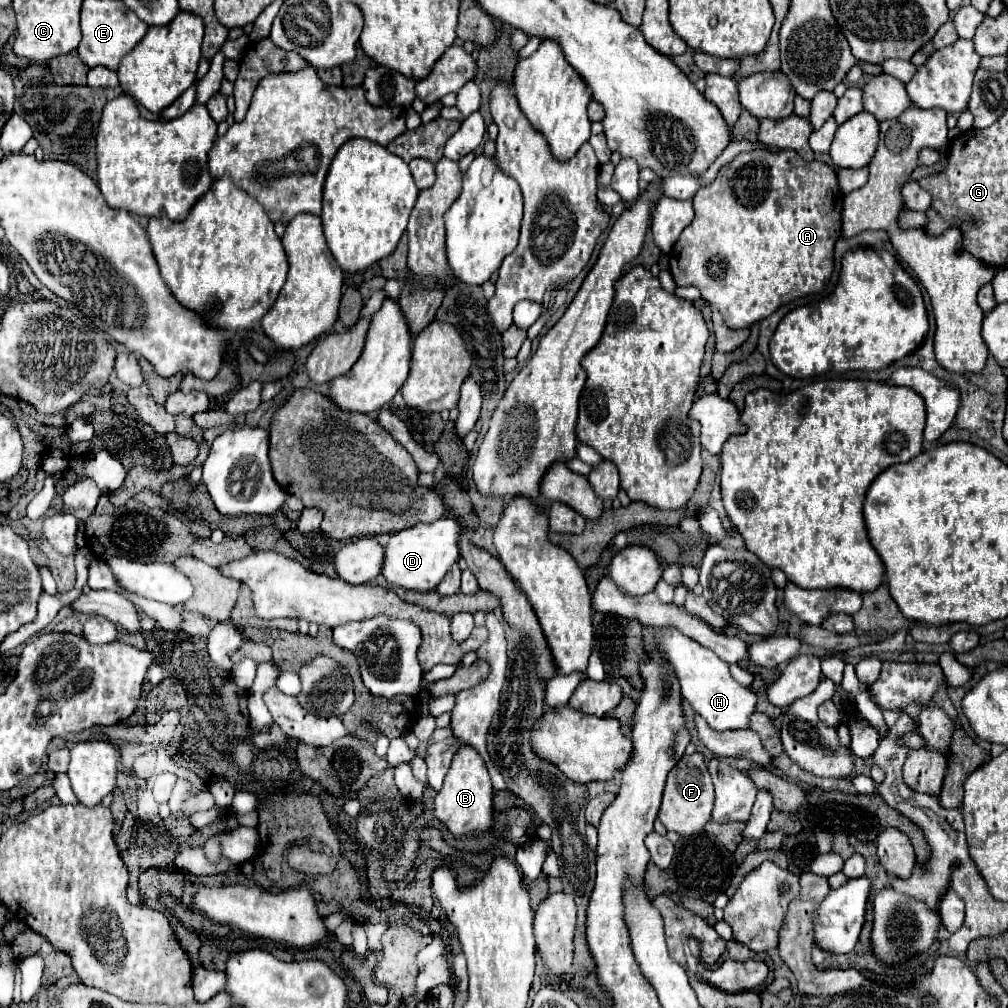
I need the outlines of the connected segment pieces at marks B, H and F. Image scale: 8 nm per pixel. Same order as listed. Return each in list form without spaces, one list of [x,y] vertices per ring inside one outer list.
[[[464,742],[458,744],[456,756],[452,758],[452,766],[444,778],[442,790],[436,794],[434,804],[436,818],[444,822],[454,836],[478,834],[488,830],[492,824],[492,784],[486,764],[482,756],[476,750],[468,748]]]
[[[642,624],[642,638],[646,642],[646,648],[662,656],[662,660],[668,660],[668,666],[676,672],[680,694],[690,706],[714,728],[714,730],[736,730],[746,728],[748,716],[754,712],[756,706],[756,694],[750,688],[742,688],[728,670],[728,664],[724,664],[710,648],[704,648],[702,644],[696,644],[696,640],[682,636],[678,628],[656,628]]]
[[[700,752],[682,756],[680,762],[668,772],[668,780],[666,780],[666,788],[664,788],[664,796],[662,796],[662,806],[658,812],[660,822],[666,826],[666,830],[678,832],[680,836],[696,834],[710,820],[712,804],[714,804],[714,788],[712,788],[708,768],[704,764],[704,756]]]

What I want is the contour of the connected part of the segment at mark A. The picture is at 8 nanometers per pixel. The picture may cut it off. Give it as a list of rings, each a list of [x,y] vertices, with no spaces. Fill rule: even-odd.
[[[792,150],[740,152],[718,170],[708,186],[696,192],[692,200],[696,216],[670,252],[670,274],[678,286],[696,286],[702,298],[724,316],[728,328],[748,328],[780,304],[826,286],[834,268],[834,242],[842,234],[842,198],[836,174],[824,162],[808,164]]]

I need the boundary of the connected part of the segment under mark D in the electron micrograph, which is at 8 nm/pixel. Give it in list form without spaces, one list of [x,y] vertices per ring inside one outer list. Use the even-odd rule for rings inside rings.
[[[444,516],[432,524],[416,524],[396,532],[386,544],[382,576],[400,588],[412,592],[430,592],[446,576],[450,566],[460,560],[458,542],[462,536],[462,522],[454,516]]]

